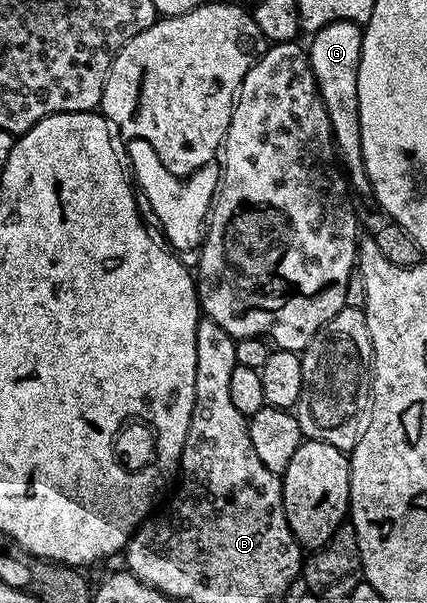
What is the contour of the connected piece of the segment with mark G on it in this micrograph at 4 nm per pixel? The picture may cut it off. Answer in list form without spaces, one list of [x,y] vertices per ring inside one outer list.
[[[329,22],[324,28],[313,31],[314,38],[308,45],[310,67],[318,85],[328,120],[334,133],[334,149],[349,185],[364,196],[370,194],[370,181],[364,168],[364,156],[360,144],[360,100],[358,99],[358,69],[362,55],[363,27],[357,22]]]

